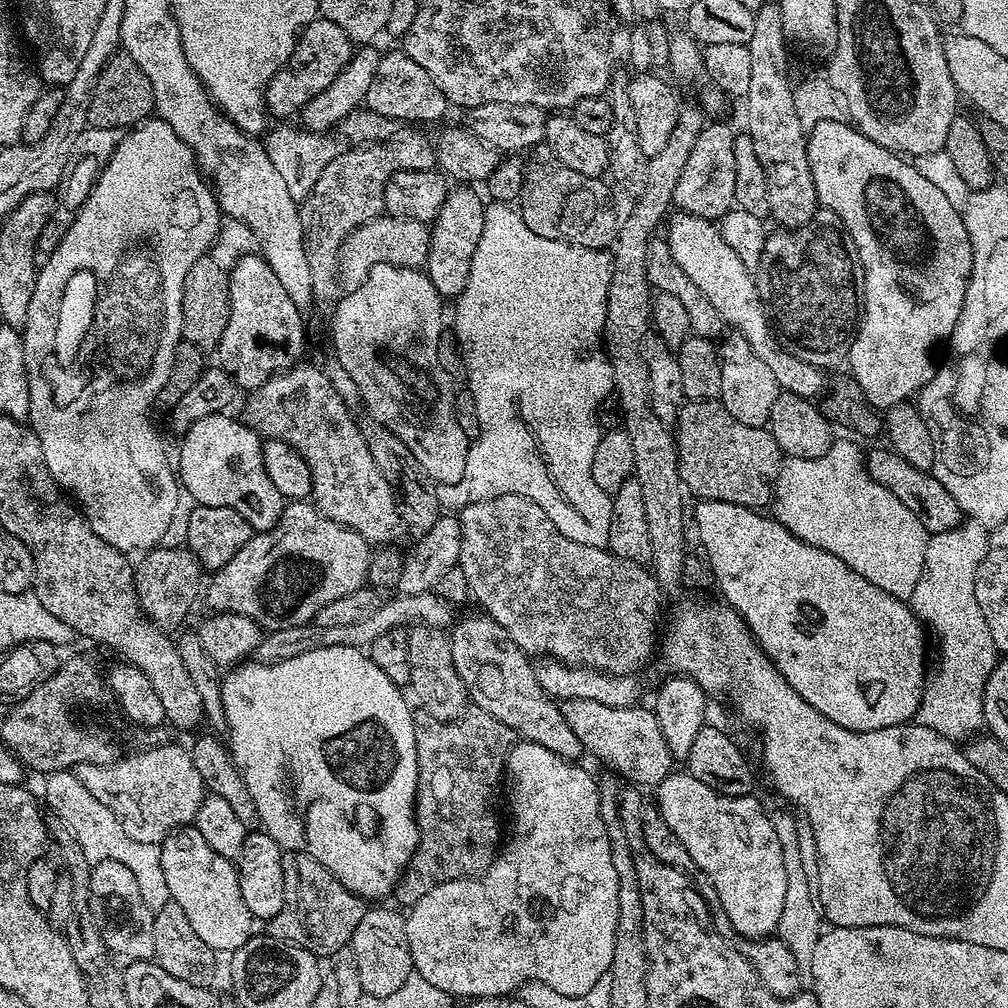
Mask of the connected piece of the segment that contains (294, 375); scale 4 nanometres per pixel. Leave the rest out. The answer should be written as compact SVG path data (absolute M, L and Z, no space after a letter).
M301 362L286 372L276 373L247 396L242 413L244 423L261 437L294 446L306 458L312 479L310 500L318 511L354 530L370 546L392 546L400 535L405 535L396 494L376 468L358 420L335 392L323 367Z

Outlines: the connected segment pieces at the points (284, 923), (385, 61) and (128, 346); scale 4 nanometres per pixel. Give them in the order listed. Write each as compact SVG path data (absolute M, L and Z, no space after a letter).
M285 851L282 874L282 910L278 910L273 920L267 921L267 935L302 946L321 958L335 958L343 948L351 945L354 930L358 930L358 922L362 922L366 911L365 901L346 890L322 862L314 862L314 858L305 852Z
M402 50L384 52L378 62L378 70L374 70L374 82L370 82L370 90L366 101L367 107L373 108L387 120L403 122L403 120L440 120L444 111L450 108L448 99L434 86L434 78L414 62Z
M149 118L142 124L137 124L121 139L120 145L114 150L114 154L110 158L107 166L101 170L100 177L96 180L96 185L90 190L90 194L86 198L86 202L80 208L73 218L70 230L66 230L66 234L62 238L62 242L58 242L58 250L54 250L54 254L50 254L50 258L46 262L46 266L42 266L36 273L36 285L34 286L34 294L28 303L28 313L24 319L22 335L24 337L24 357L26 358L26 370L28 371L28 386L30 388L30 410L28 411L28 420L30 426L38 434L38 442L42 442L42 454L46 454L46 466L50 470L50 474L60 485L61 489L78 505L81 512L88 519L88 525L94 530L94 534L98 534L98 538L102 538L102 542L106 542L110 546L114 546L119 552L125 554L143 554L159 545L160 540L168 532L168 527L172 524L172 519L176 516L176 507L180 504L180 496L182 497L182 488L178 483L177 473L168 465L168 456L164 453L164 444L160 441L160 436L156 433L156 424L152 421L152 412L154 413L154 405L156 403L156 395L158 390L162 390L162 386L166 386L166 378L170 378L170 370L174 362L174 350L179 346L182 339L182 290L186 282L186 274L190 274L190 266L194 266L194 262L198 262L198 258L209 255L209 251L219 234L222 213L220 204L217 200L213 185L206 179L204 172L201 171L199 164L196 162L196 155L192 148L187 145L166 124L162 119Z

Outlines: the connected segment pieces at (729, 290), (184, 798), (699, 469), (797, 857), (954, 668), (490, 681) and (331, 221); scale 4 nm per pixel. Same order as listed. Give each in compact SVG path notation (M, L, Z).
M677 211L675 215L667 221L666 235L666 243L674 262L678 262L682 271L698 285L698 290L706 294L714 310L722 314L725 325L735 330L743 340L750 342L750 350L754 350L754 354L758 354L758 358L770 366L770 374L774 374L777 389L807 398L816 398L816 395L819 397L826 388L825 373L801 360L787 347L776 348L778 340L753 273L744 265L742 258L738 258L738 254L726 246L726 238L722 238L719 227L713 221L689 212Z
M160 744L126 760L117 758L113 764L78 764L74 771L82 786L116 814L138 843L160 845L176 829L191 825L206 795L191 751L180 744Z
M689 400L680 407L680 413L674 418L676 437L676 457L680 467L680 481L685 489L700 500L734 502L747 508L764 510L773 503L776 495L776 479L780 476L782 453L778 442L774 442L767 427L755 428L738 422L730 410L719 400Z
M784 808L771 809L770 812L772 825L778 834L778 842L782 842L782 856L786 862L786 906L782 906L782 918L778 922L775 935L782 942L786 942L786 946L790 946L794 959L801 969L806 970L811 967L814 946L818 946L818 938L822 931L822 913L817 893L810 878L806 878L806 869L802 866L802 854L798 850L797 817L792 817L787 812L789 809Z
M961 522L954 530L931 533L924 546L922 578L918 578L918 586L914 586L914 594L910 598L912 611L920 621L927 625L931 635L932 632L936 635L936 640L940 643L940 657L936 660L936 673L933 676L931 673L924 701L921 702L914 720L915 723L942 734L946 739L957 742L964 742L975 737L985 727L984 691L998 659L996 643L990 634L990 626L986 626L986 614L982 614L982 606L978 604L976 597L976 575L978 566L982 566L988 553L989 535L989 529L975 522Z
M479 615L459 619L449 637L454 666L473 707L502 722L521 739L543 746L564 760L579 761L584 751L578 736L566 722L560 704L537 682L535 667L528 654L490 616Z
M397 130L389 140L384 140L381 144L349 147L347 150L341 151L340 155L326 166L326 170L322 171L314 188L310 190L309 196L299 203L306 258L309 259L310 273L313 278L313 294L317 305L332 306L340 299L342 295L340 282L342 246L348 235L358 226L385 215L384 188L388 184L389 178L399 172L427 172L436 167L436 150L433 141L431 139L428 141L420 132L404 132L404 130Z

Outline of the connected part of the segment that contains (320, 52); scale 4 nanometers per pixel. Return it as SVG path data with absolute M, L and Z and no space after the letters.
M317 18L309 22L302 31L300 39L297 40L290 58L274 74L274 78L268 83L266 89L266 108L269 113L276 116L295 117L305 106L312 101L350 62L354 51L354 42L342 30L342 26L337 26L335 22L330 22L323 18Z

